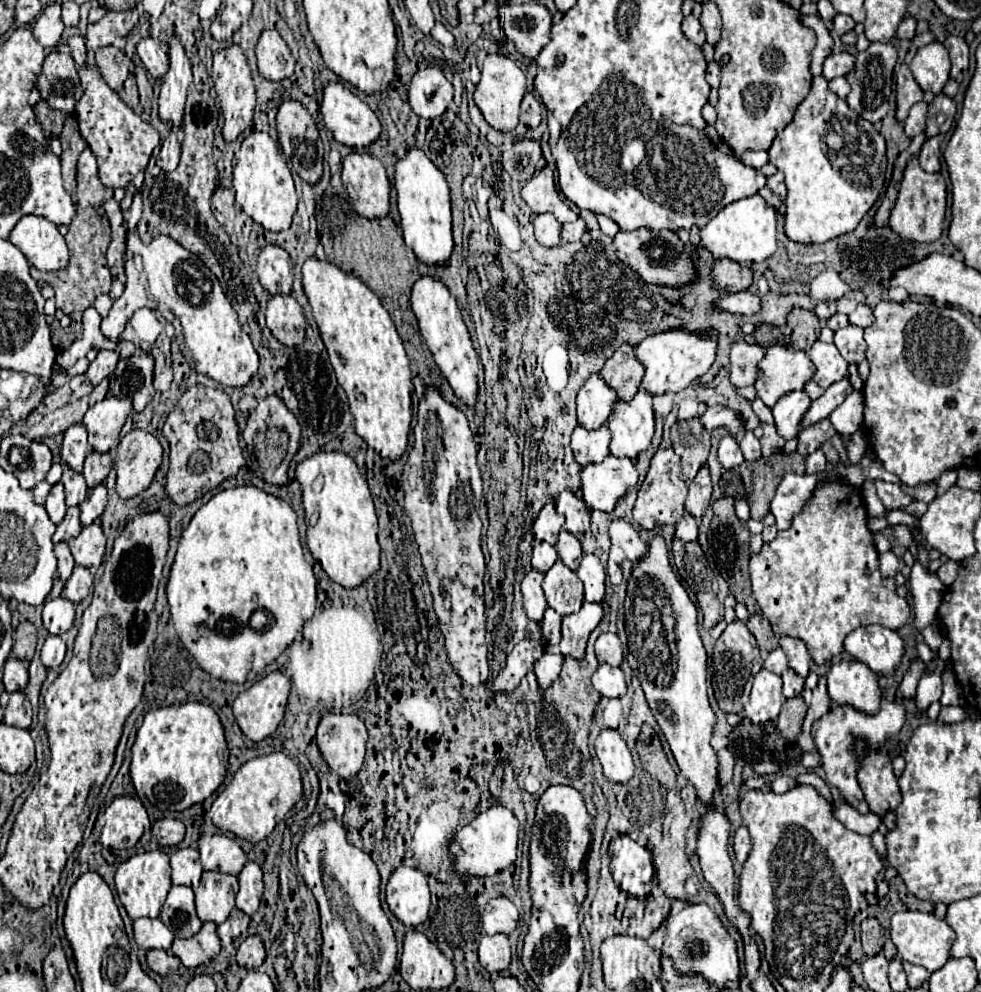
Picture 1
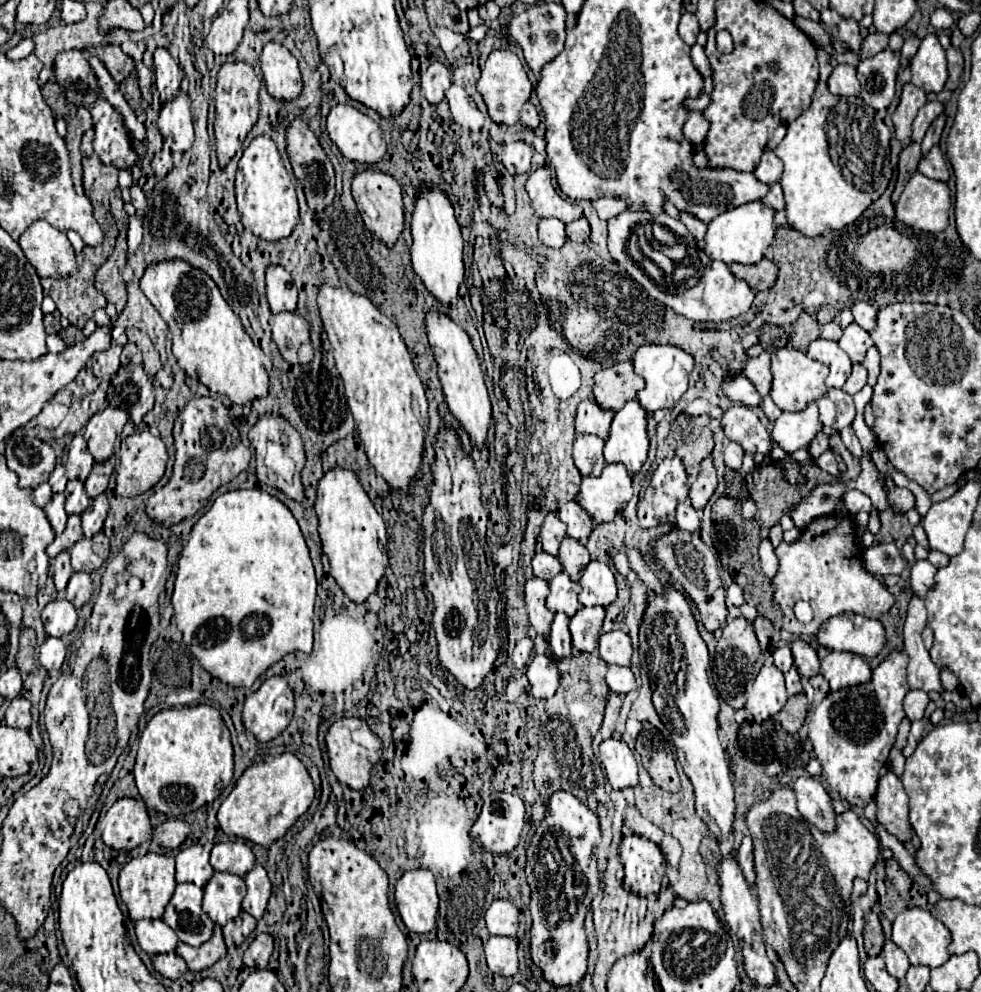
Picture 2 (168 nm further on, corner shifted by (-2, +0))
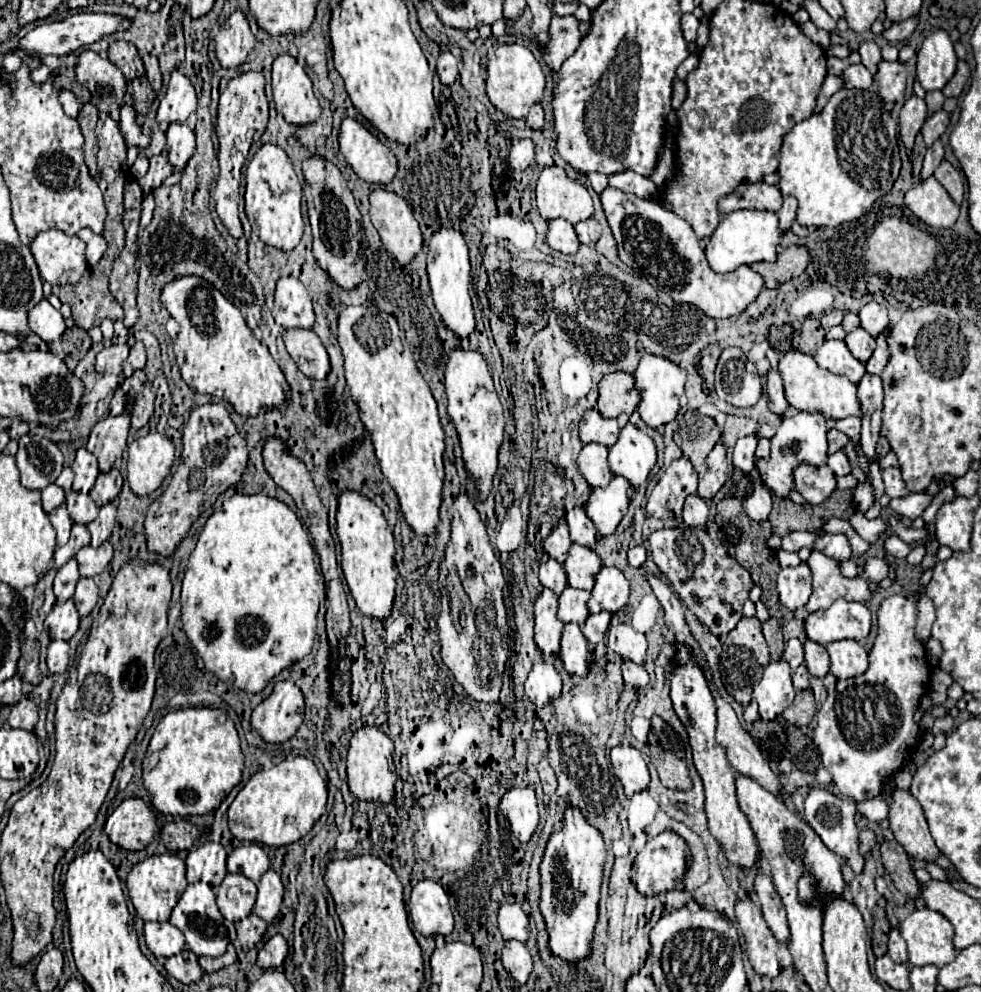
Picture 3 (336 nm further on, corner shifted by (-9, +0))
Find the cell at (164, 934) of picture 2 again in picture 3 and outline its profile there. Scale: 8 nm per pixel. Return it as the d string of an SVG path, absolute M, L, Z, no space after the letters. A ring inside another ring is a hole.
M145 922L143 936L157 960L171 958L185 950L185 936L169 922Z

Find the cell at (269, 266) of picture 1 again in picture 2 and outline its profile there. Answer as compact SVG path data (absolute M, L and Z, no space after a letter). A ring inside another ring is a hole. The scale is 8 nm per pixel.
M280 264L268 266L268 270L266 270L266 296L270 302L272 314L284 312L284 310L296 310L298 290L294 286L290 272L284 266L280 266Z

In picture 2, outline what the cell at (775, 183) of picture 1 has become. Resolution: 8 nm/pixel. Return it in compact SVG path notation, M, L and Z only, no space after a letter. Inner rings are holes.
M774 182L774 184L770 186L770 190L768 190L768 194L762 198L762 202L764 202L766 206L774 208L774 210L784 208L784 194L782 194L782 186L780 186L780 182Z

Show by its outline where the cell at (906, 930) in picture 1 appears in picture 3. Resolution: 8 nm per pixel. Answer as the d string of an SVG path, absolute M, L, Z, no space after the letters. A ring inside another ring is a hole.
M919 908L907 916L899 930L907 942L911 966L933 964L941 968L957 956L953 946L953 926L941 912Z

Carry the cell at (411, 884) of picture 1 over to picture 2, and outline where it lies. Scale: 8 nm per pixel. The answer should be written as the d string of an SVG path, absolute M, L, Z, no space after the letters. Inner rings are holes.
M408 870L396 882L394 902L406 928L416 934L426 934L436 926L438 894L434 876L428 870Z

